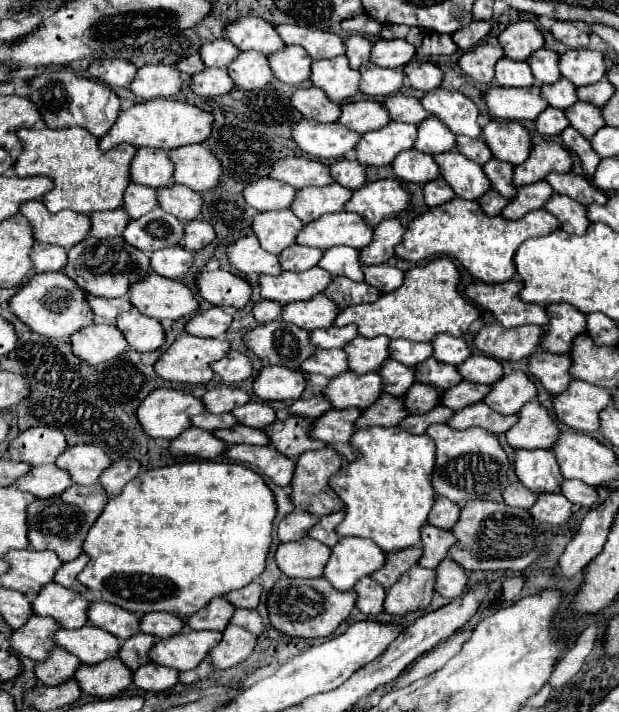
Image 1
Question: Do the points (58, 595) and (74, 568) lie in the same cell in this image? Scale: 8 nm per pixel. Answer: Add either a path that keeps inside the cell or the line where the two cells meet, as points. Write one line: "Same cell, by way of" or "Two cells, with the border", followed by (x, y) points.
Two cells, with the border (53, 581), (55, 583), (61, 584), (62, 586), (64, 586), (64, 588), (74, 589), (76, 592), (81, 593)

